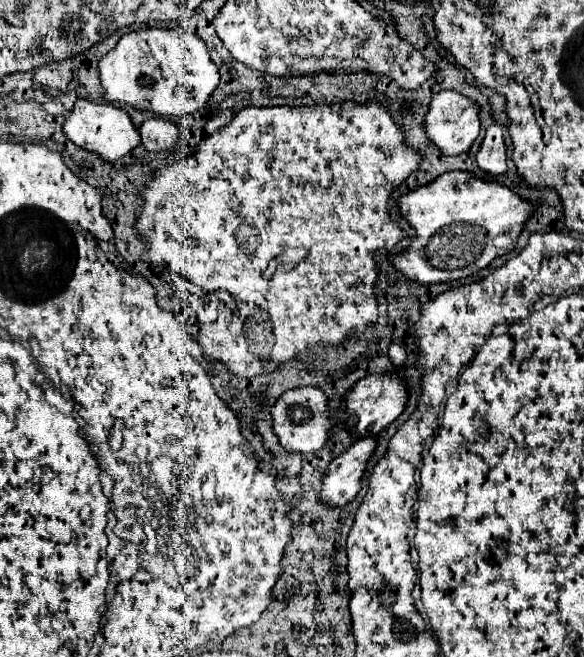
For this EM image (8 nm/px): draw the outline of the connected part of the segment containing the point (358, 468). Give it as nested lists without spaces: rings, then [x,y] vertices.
[[[366,437],[336,457],[322,475],[322,491],[318,501],[328,507],[344,507],[350,503],[360,491],[360,477],[364,475],[366,461],[374,449],[376,437]]]

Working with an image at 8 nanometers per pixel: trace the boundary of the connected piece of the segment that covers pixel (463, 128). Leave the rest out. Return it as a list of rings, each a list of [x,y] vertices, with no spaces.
[[[440,91],[434,95],[430,109],[424,117],[424,129],[428,139],[444,153],[444,155],[460,155],[472,147],[480,133],[480,119],[478,119],[478,105],[456,93],[456,91]]]

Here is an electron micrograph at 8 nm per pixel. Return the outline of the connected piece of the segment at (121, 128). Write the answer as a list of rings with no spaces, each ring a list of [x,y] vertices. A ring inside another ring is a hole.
[[[78,101],[70,113],[70,117],[64,121],[64,133],[70,141],[74,141],[78,147],[96,153],[102,161],[116,161],[134,147],[140,145],[138,131],[132,125],[128,113],[124,109],[112,107],[112,105],[100,105],[90,101]]]

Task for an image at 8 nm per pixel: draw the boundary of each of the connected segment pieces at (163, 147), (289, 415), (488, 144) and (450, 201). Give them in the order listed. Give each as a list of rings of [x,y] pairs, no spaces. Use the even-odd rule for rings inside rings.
[[[148,119],[140,127],[140,137],[146,151],[168,151],[176,147],[180,139],[180,131],[172,121]]]
[[[296,387],[278,397],[278,401],[272,407],[272,421],[274,421],[274,433],[280,439],[280,445],[286,451],[318,451],[324,447],[328,439],[330,421],[326,417],[326,395],[318,387]]]
[[[494,123],[486,129],[486,137],[480,145],[480,151],[476,153],[476,163],[484,173],[490,175],[506,173],[506,145],[500,125]]]
[[[448,171],[432,183],[402,195],[398,199],[398,211],[414,229],[414,237],[406,251],[390,255],[388,259],[404,277],[420,285],[432,285],[466,279],[488,267],[494,257],[504,255],[506,249],[496,247],[494,239],[506,235],[516,243],[534,205],[496,181],[488,183],[466,171]]]

